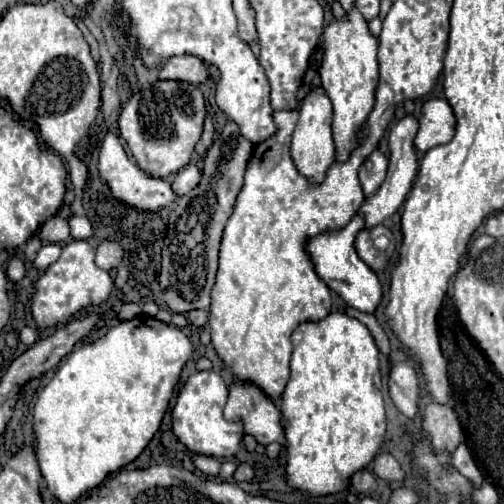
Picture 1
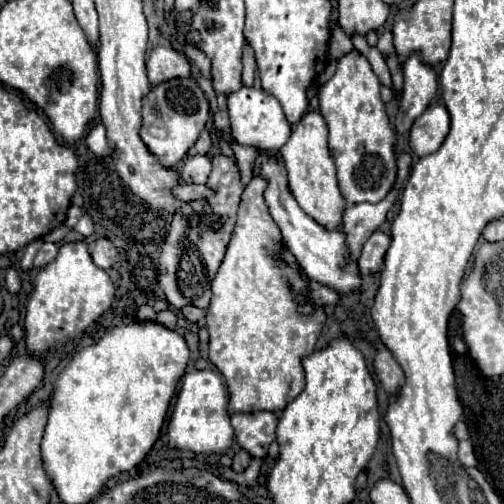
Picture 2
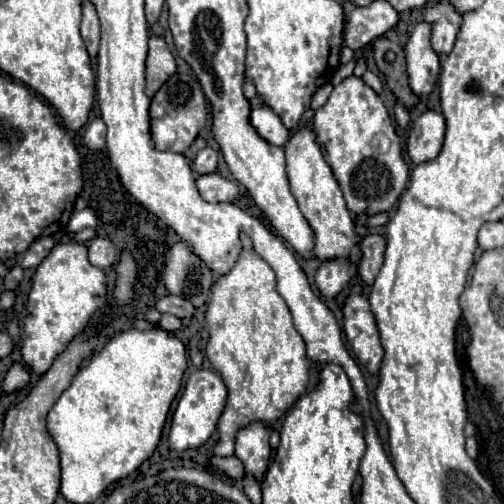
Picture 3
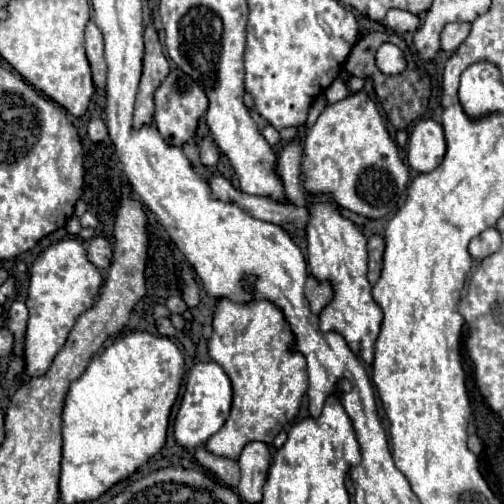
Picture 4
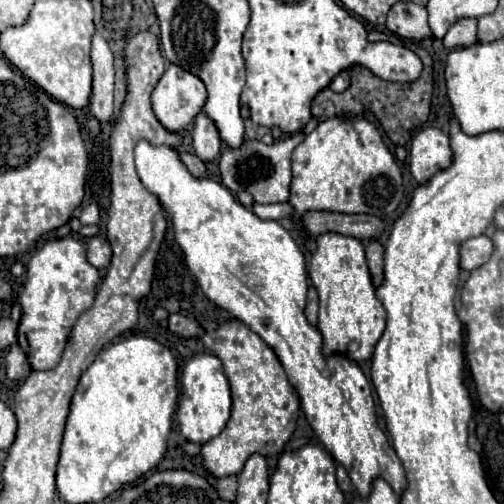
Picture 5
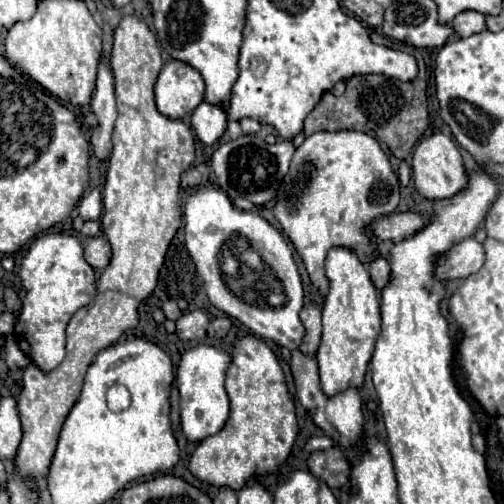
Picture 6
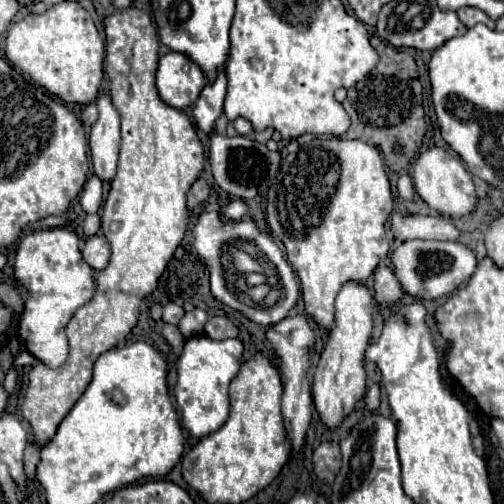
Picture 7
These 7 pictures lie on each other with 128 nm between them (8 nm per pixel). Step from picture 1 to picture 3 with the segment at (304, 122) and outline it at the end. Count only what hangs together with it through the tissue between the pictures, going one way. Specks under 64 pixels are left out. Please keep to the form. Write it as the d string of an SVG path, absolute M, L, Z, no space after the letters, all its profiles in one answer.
M310 126L298 128L284 150L290 190L304 218L308 220L308 224L312 224L312 230L316 232L316 256L320 256L320 260L328 260L332 256L340 256L340 252L348 252L348 248L352 248L352 240L356 240L356 236L352 236L352 214L346 208L342 190L332 174L332 168L322 156L314 130Z

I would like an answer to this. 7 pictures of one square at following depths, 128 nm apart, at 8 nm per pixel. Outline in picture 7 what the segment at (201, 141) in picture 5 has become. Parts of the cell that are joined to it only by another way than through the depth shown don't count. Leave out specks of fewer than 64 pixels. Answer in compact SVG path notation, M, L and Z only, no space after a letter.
M222 72L216 78L216 84L206 84L198 102L194 104L194 120L198 124L198 128L206 134L212 134L216 128L216 120L222 114L222 104L224 104L224 96L226 96L226 74Z

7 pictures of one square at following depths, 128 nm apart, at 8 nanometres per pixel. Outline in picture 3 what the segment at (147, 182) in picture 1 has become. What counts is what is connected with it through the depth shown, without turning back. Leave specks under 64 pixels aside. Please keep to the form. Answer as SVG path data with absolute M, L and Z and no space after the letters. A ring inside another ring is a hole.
M96 118L88 124L84 132L84 144L92 150L100 150L104 148L104 134L106 134L106 124L100 118ZM218 174L198 176L196 178L196 188L198 188L200 196L206 202L232 202L232 204L238 204L238 198L240 198L238 184L226 180Z

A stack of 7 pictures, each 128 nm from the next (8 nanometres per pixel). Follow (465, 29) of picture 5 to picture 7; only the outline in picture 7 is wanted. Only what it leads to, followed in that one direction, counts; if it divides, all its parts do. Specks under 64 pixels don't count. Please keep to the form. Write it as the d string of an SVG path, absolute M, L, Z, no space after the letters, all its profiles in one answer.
M464 6L464 8L460 8L456 14L458 14L460 22L462 22L466 28L472 28L472 26L474 26L474 24L478 24L478 22L486 24L488 28L494 28L494 20L492 20L492 18L488 18L488 16L486 16L482 10L478 10L478 8Z

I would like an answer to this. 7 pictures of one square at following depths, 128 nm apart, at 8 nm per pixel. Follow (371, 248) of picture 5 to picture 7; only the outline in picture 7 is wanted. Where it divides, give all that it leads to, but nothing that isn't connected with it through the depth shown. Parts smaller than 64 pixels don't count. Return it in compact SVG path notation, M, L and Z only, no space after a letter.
M378 266L374 270L374 290L376 290L376 300L382 306L382 316L388 316L390 304L398 302L402 296L400 282L396 280L394 272L388 266Z

